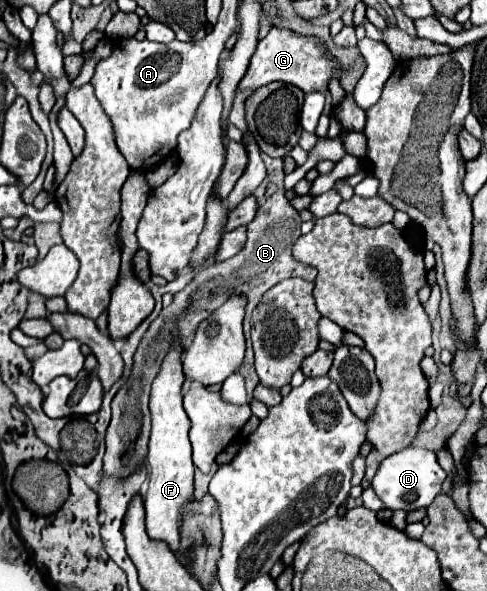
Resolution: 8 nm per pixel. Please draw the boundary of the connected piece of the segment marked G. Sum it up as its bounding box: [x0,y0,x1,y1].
[239,28,339,92]

